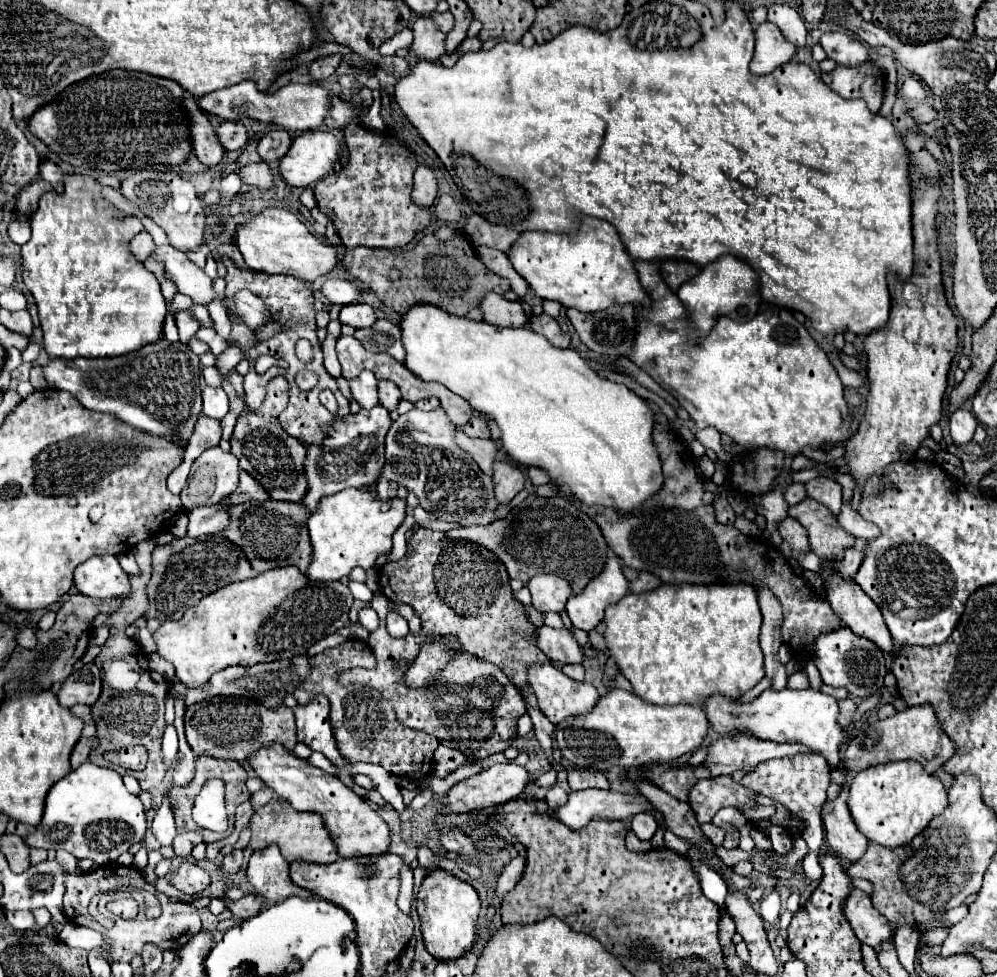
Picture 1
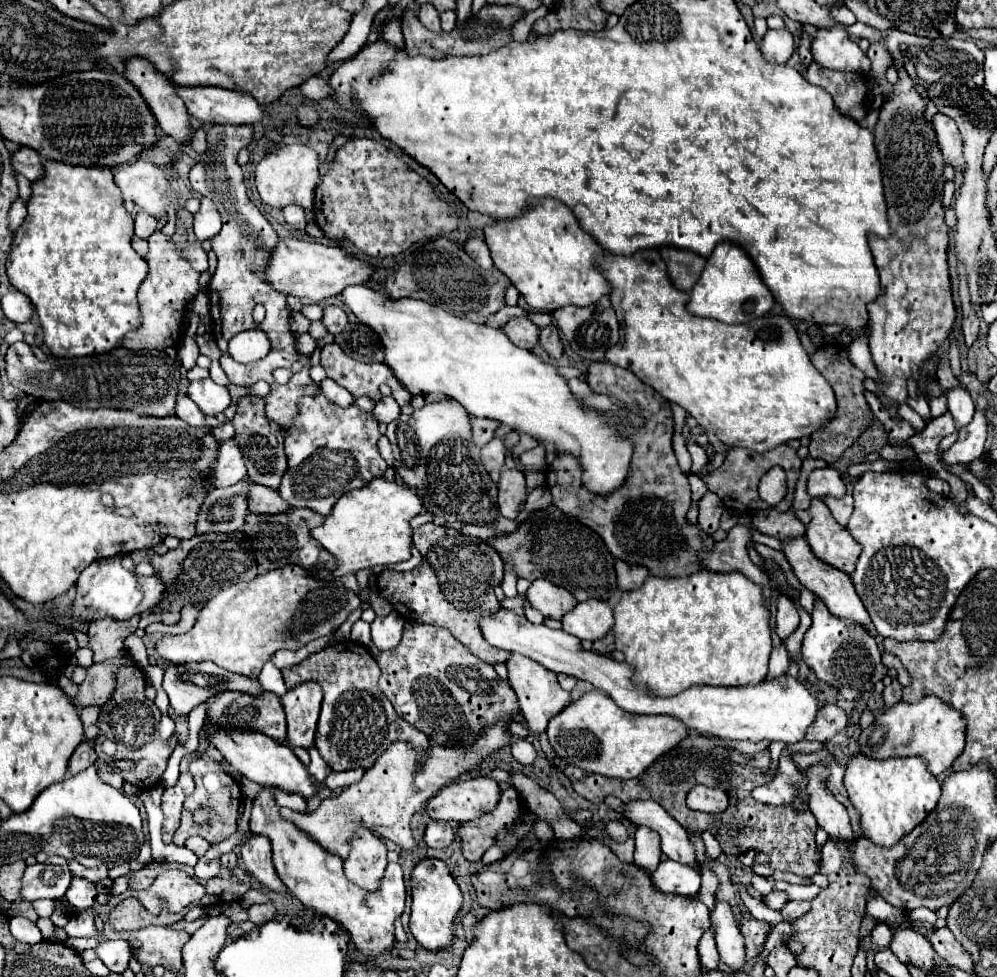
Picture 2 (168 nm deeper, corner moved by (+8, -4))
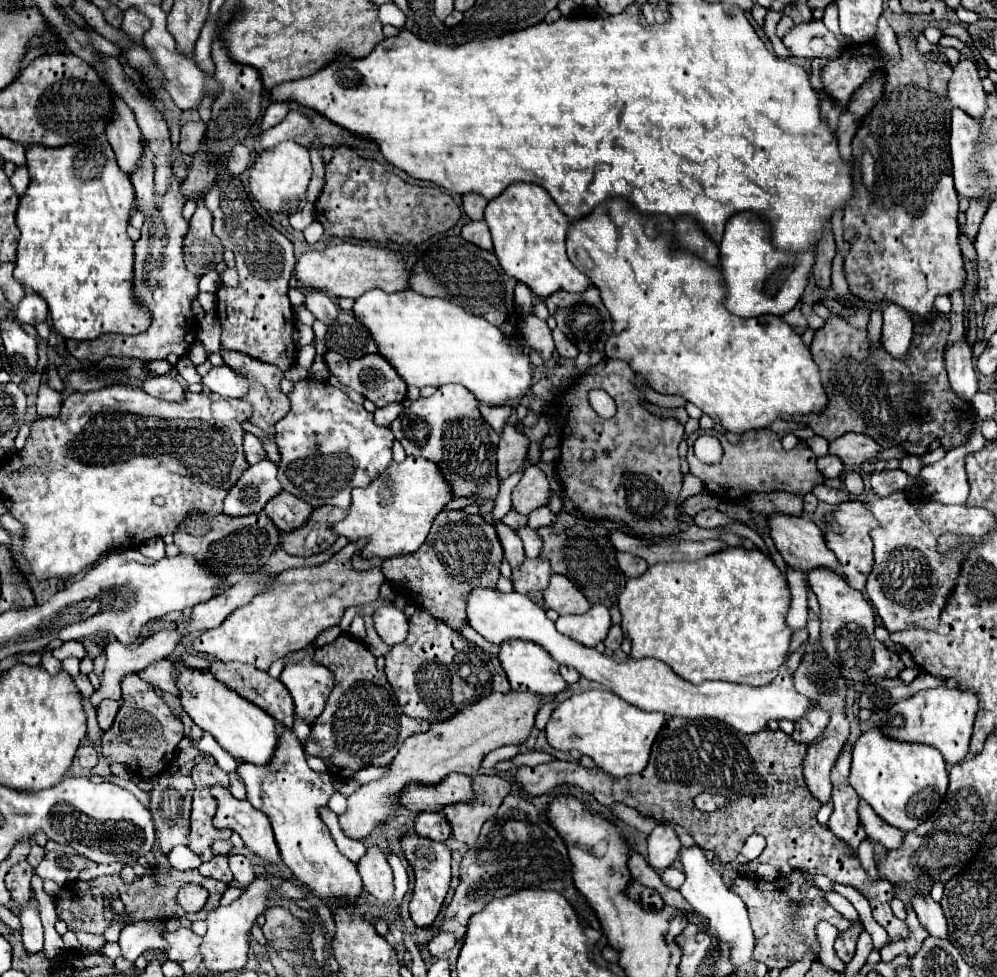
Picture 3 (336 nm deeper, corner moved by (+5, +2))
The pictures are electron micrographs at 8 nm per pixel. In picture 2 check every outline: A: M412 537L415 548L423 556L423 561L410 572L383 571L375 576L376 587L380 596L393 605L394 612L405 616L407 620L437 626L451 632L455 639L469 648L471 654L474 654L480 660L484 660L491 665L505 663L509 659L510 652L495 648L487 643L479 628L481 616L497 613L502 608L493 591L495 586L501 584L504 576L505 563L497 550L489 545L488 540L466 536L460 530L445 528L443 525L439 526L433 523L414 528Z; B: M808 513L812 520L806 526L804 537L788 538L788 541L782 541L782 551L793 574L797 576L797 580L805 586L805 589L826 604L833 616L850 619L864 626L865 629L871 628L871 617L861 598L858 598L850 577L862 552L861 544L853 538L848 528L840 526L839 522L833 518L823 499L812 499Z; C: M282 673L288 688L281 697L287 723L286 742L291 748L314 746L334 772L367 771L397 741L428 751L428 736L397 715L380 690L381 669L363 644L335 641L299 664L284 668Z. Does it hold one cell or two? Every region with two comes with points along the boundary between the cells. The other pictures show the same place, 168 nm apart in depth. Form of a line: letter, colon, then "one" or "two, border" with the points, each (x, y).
A: one
B: two, border (805, 536), (810, 549), (822, 561), (833, 565), (849, 575)
C: two, border (288, 689), (308, 680), (314, 680), (320, 686), (322, 700), (314, 745)

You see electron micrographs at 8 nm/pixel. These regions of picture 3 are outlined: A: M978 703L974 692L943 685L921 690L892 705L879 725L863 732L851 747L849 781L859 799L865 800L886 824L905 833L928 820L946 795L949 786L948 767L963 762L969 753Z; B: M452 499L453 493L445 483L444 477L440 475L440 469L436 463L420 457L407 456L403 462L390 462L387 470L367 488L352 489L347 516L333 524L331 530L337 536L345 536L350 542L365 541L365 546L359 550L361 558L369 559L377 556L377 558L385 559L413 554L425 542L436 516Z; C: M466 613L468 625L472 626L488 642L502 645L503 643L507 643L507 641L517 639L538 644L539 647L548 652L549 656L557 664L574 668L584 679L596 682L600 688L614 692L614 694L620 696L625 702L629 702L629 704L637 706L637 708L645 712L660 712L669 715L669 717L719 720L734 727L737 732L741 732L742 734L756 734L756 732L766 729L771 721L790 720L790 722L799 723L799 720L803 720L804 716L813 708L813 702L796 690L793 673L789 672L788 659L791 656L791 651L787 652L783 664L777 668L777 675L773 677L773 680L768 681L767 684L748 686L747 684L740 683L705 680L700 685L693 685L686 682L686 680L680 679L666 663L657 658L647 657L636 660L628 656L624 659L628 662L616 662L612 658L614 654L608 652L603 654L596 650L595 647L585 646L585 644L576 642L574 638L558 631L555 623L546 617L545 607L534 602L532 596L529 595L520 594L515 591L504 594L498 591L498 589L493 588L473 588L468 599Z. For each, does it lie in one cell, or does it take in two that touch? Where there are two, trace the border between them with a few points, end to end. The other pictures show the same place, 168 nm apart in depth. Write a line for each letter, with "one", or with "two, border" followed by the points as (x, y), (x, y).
A: two, border (877, 726), (880, 732), (889, 739), (932, 745), (939, 751), (948, 766)
B: one
C: one

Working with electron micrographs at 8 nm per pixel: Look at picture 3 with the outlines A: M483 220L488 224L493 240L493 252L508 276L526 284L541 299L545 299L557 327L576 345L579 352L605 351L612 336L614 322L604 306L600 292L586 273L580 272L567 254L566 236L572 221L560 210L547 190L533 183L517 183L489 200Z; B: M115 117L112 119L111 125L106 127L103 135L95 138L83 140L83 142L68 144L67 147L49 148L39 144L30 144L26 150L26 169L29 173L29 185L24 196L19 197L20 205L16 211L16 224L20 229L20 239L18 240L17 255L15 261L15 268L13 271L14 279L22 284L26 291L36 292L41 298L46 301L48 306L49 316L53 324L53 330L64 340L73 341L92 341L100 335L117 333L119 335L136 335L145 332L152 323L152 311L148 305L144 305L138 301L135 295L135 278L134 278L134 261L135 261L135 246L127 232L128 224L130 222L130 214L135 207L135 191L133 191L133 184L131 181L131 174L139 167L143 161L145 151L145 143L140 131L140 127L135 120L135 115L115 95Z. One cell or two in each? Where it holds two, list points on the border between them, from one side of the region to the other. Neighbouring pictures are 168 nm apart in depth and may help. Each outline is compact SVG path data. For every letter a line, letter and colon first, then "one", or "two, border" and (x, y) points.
A: two, border (591, 285), (581, 292), (561, 290), (544, 298)
B: two, border (104, 134), (113, 151), (117, 166), (130, 177)

